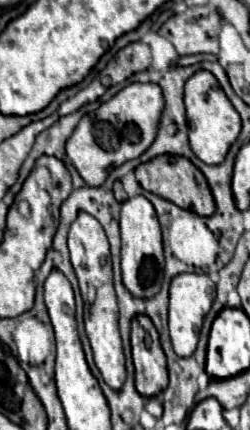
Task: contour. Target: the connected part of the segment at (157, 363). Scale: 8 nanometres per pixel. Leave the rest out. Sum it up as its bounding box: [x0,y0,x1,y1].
[131,316,167,398]

